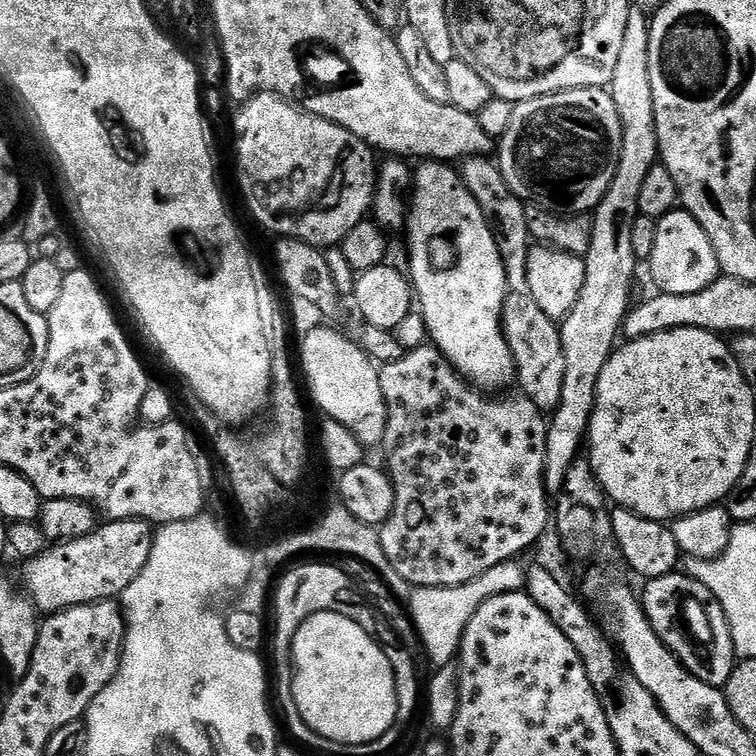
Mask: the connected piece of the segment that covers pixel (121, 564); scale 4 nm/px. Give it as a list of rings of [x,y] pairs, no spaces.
[[[108,520],[101,523],[95,532],[82,538],[53,543],[38,555],[23,561],[23,591],[28,593],[28,599],[36,605],[37,613],[40,614],[61,612],[70,606],[82,606],[99,600],[116,600],[123,597],[126,586],[130,586],[130,582],[138,578],[142,566],[146,566],[152,549],[153,535],[153,525],[146,520]]]

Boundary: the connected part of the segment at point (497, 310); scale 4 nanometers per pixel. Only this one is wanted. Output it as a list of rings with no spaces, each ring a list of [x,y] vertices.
[[[424,162],[414,172],[414,183],[410,189],[410,207],[406,217],[406,233],[408,232],[408,268],[410,283],[414,289],[415,299],[418,301],[418,311],[424,317],[431,343],[456,367],[456,371],[468,381],[469,384],[481,390],[504,390],[508,383],[516,380],[516,363],[510,354],[510,346],[504,337],[502,326],[502,310],[504,299],[508,293],[508,279],[502,262],[502,254],[498,250],[496,236],[492,233],[492,227],[482,214],[474,194],[465,186],[464,179],[460,177],[459,171],[448,162]]]

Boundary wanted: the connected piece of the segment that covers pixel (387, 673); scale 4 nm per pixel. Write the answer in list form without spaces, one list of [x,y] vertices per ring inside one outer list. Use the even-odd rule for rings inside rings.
[[[333,612],[306,618],[298,634],[294,634],[291,676],[290,700],[296,706],[296,713],[310,730],[330,742],[362,746],[397,727],[395,672],[384,645],[366,634],[363,623]]]

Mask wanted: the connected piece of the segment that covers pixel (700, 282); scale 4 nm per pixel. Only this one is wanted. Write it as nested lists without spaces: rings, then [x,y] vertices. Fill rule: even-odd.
[[[677,210],[661,216],[656,221],[658,239],[654,241],[654,254],[650,261],[652,280],[657,289],[666,294],[698,294],[698,290],[706,290],[715,280],[719,280],[722,273],[720,263],[714,254],[714,246],[698,226],[698,222],[690,213]]]

